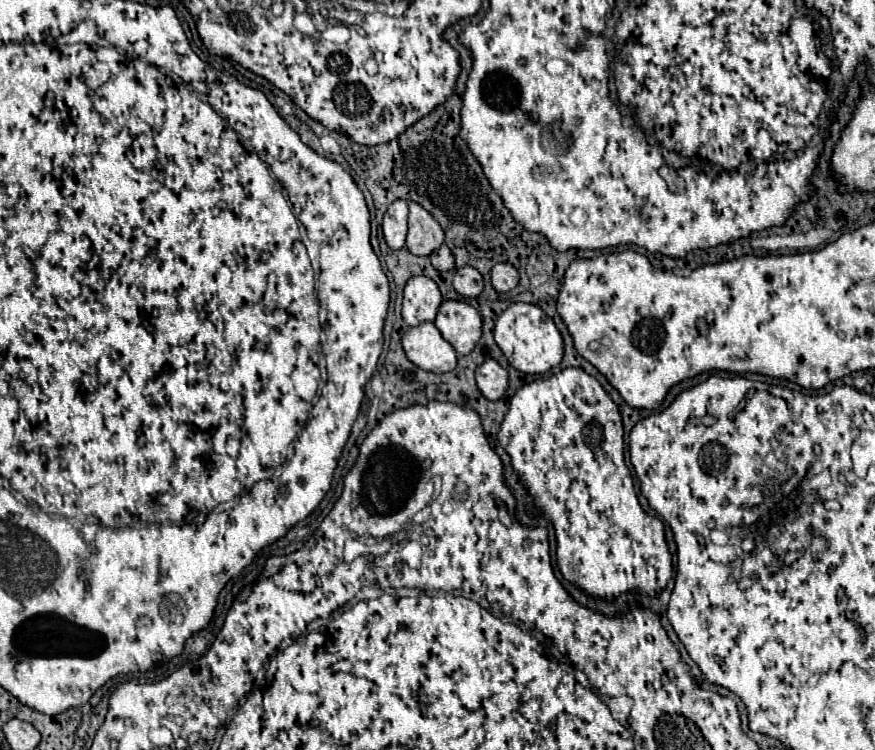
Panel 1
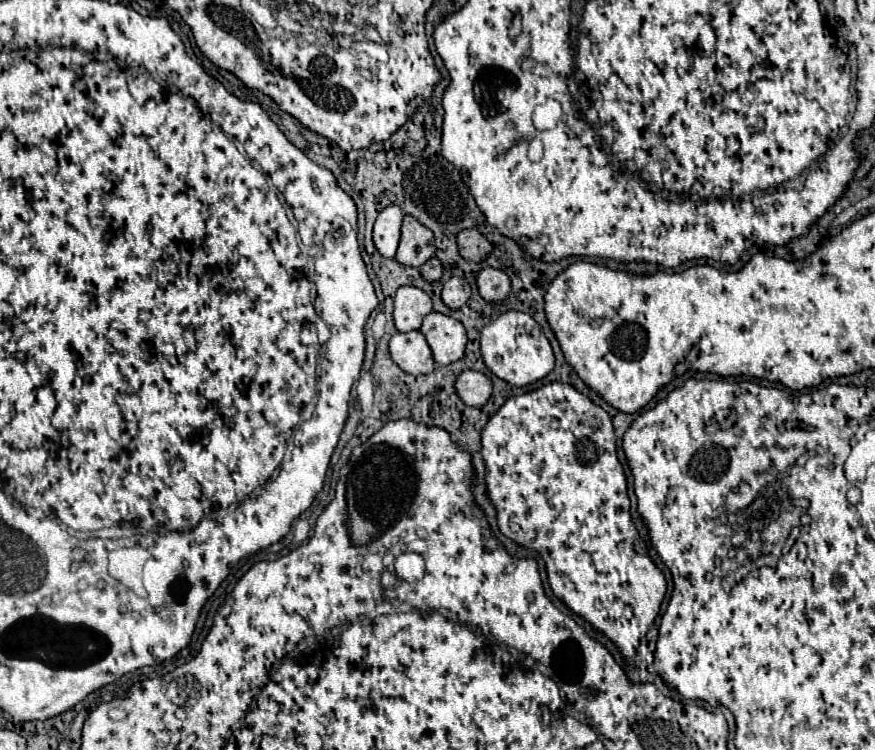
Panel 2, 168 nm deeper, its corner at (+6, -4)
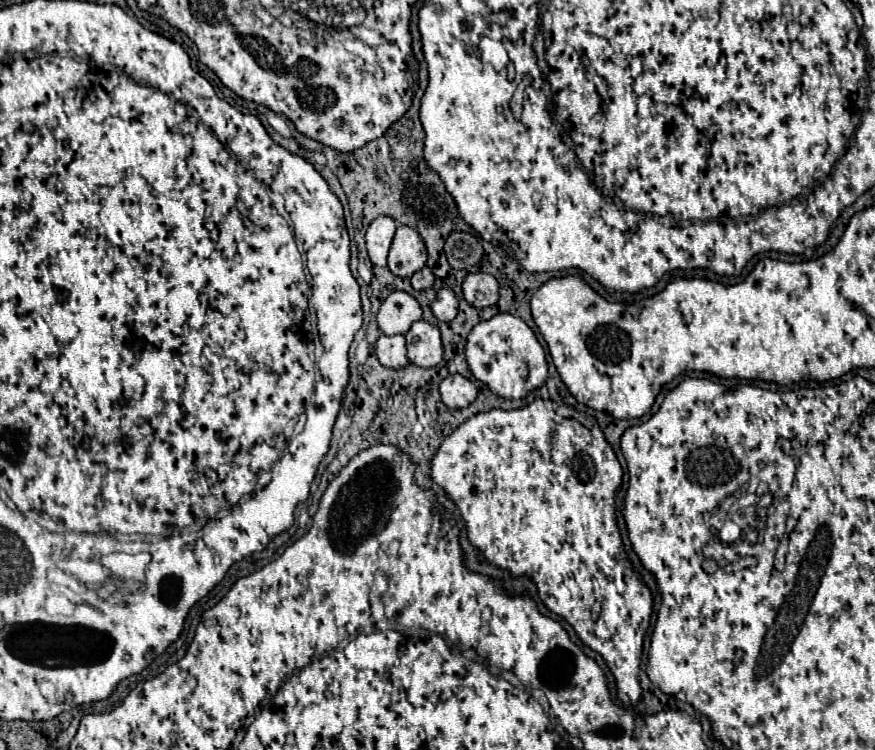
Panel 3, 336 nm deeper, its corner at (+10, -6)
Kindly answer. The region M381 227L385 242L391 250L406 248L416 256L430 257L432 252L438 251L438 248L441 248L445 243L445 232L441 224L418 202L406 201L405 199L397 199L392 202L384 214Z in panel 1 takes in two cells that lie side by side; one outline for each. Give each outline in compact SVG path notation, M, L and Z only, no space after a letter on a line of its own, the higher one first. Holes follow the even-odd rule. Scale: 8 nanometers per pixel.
M397 199L395 202L392 202L384 214L381 227L385 242L391 250L405 248L408 215L409 201L405 199Z
M409 201L405 248L416 256L430 257L445 243L445 232L438 220L418 202Z

